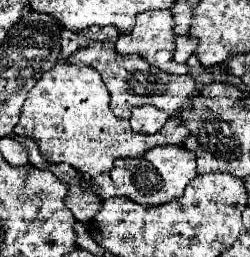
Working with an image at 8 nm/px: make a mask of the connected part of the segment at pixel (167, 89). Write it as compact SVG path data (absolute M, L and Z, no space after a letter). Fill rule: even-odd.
M96 42L96 44L90 44L88 48L82 48L78 50L72 58L66 58L66 62L72 62L72 64L90 64L92 68L96 68L112 96L112 112L114 116L118 118L124 118L128 120L132 110L138 108L138 106L144 106L144 104L152 104L160 110L164 110L168 116L172 116L176 110L180 108L188 108L192 98L196 96L198 92L198 84L194 82L192 76L176 76L176 74L168 74L156 66L150 66L146 62L146 58L140 58L138 54L132 54L132 56L122 56L116 52L114 44L112 42Z

